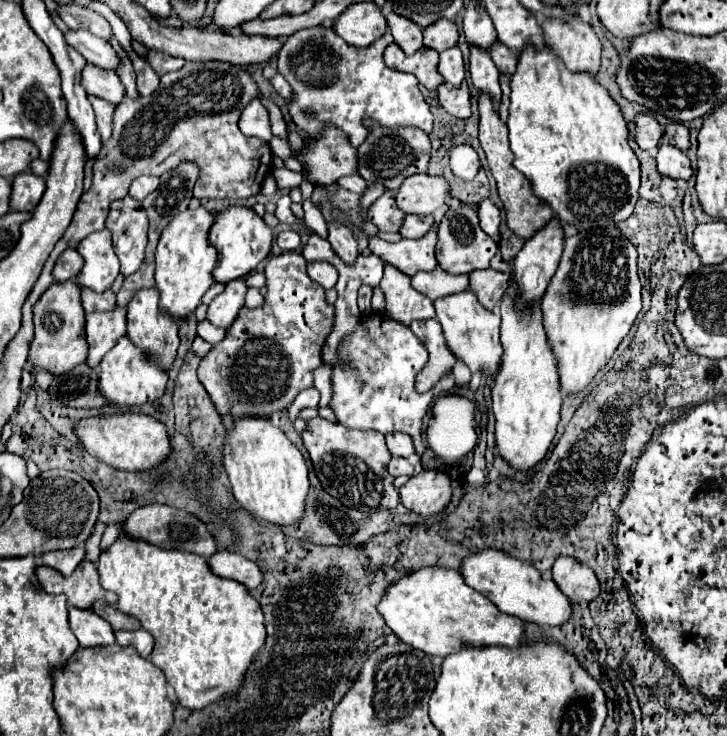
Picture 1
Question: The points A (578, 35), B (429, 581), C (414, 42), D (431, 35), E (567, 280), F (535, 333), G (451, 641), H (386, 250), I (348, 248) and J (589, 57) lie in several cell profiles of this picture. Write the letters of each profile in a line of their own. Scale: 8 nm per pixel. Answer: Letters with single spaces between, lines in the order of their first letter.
A J
B G
C
D
E
F
H
I

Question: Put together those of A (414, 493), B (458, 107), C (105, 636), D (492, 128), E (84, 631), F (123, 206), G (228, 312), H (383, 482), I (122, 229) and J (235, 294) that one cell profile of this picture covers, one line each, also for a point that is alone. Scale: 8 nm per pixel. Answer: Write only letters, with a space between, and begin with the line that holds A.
A
B
C E
D
F I
G J
H

